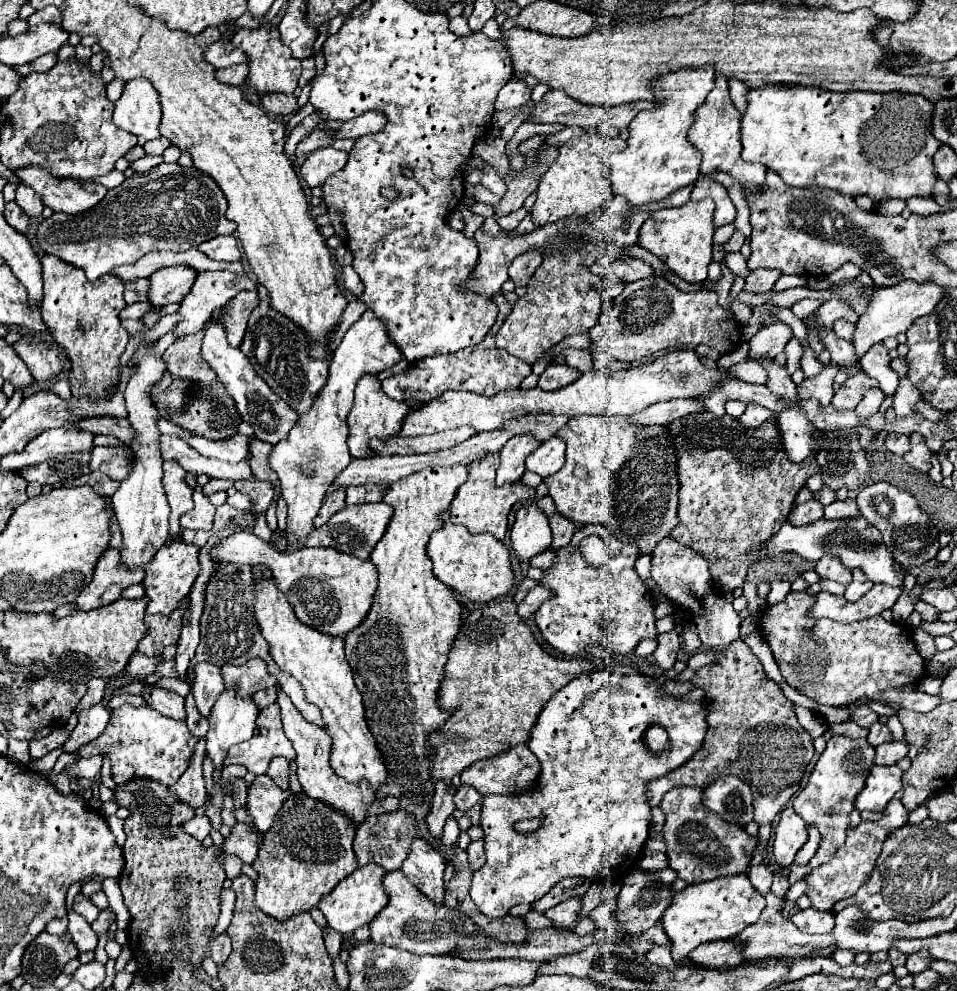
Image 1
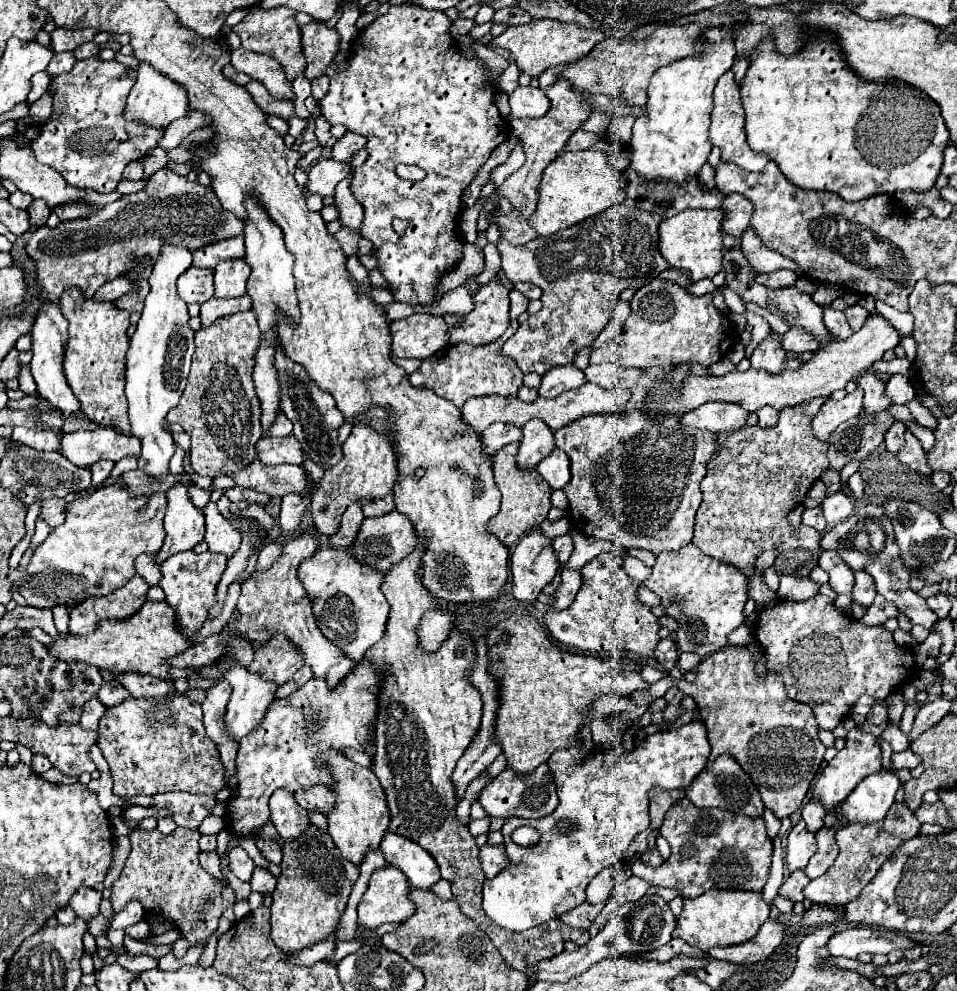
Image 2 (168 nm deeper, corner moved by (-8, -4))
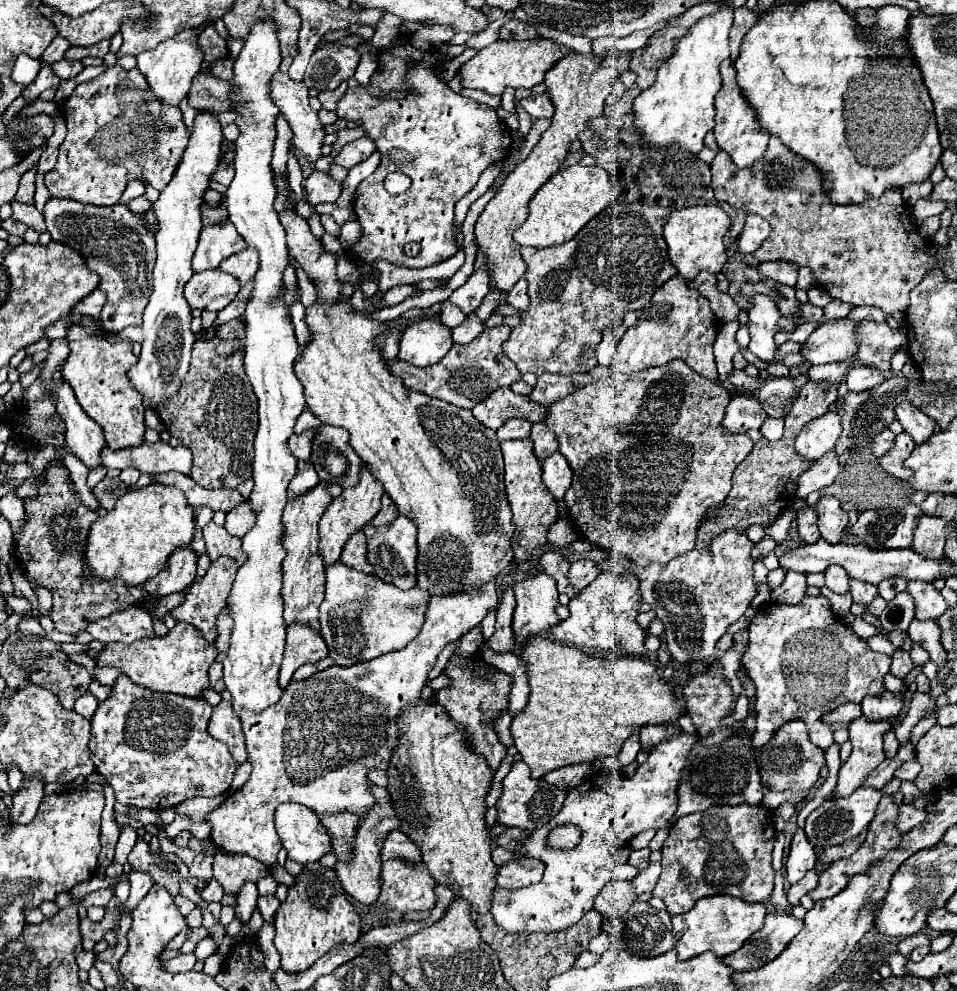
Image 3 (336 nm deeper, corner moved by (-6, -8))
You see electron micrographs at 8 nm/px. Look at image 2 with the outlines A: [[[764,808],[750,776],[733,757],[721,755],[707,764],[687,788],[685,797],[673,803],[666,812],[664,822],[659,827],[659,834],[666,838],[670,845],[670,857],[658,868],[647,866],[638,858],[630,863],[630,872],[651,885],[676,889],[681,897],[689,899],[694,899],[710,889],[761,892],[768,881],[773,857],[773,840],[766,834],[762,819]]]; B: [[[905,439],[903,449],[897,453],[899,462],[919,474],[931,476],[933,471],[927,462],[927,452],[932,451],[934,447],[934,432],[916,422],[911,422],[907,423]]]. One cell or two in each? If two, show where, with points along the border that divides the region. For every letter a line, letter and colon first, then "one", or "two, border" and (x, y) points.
A: two, border (685, 797), (699, 807), (716, 807), (734, 814), (761, 818)
B: two, border (907, 430), (911, 430), (914, 433), (921, 446), (927, 451)

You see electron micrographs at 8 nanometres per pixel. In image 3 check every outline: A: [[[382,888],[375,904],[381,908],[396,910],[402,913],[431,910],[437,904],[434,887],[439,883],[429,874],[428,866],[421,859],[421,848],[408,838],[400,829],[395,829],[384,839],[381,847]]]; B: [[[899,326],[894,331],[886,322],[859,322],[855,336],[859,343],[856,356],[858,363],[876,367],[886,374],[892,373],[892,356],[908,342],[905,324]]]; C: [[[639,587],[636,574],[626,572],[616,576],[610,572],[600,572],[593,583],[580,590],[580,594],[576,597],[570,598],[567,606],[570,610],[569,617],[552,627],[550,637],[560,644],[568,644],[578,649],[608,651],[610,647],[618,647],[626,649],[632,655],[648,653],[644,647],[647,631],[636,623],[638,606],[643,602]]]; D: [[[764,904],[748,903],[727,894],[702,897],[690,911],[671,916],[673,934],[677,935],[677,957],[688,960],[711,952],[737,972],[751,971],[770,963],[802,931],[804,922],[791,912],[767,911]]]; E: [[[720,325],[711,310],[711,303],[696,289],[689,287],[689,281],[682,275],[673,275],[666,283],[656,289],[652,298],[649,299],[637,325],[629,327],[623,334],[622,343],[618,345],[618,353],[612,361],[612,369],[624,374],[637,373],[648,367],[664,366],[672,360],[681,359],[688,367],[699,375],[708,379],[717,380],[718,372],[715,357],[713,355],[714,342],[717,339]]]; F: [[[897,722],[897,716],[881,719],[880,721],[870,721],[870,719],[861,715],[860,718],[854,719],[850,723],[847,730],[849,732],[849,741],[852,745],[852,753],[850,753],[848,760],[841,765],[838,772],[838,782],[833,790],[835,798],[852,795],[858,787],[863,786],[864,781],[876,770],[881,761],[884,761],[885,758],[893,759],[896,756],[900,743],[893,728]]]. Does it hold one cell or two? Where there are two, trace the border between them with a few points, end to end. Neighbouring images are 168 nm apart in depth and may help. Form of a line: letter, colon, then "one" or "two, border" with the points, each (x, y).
A: two, border (383, 861), (401, 857), (412, 863), (421, 862)
B: one
C: one
D: two, border (767, 911), (759, 929), (736, 950), (725, 954), (721, 958)
E: one
F: two, border (892, 730), (889, 730), (882, 739), (882, 750), (885, 757)

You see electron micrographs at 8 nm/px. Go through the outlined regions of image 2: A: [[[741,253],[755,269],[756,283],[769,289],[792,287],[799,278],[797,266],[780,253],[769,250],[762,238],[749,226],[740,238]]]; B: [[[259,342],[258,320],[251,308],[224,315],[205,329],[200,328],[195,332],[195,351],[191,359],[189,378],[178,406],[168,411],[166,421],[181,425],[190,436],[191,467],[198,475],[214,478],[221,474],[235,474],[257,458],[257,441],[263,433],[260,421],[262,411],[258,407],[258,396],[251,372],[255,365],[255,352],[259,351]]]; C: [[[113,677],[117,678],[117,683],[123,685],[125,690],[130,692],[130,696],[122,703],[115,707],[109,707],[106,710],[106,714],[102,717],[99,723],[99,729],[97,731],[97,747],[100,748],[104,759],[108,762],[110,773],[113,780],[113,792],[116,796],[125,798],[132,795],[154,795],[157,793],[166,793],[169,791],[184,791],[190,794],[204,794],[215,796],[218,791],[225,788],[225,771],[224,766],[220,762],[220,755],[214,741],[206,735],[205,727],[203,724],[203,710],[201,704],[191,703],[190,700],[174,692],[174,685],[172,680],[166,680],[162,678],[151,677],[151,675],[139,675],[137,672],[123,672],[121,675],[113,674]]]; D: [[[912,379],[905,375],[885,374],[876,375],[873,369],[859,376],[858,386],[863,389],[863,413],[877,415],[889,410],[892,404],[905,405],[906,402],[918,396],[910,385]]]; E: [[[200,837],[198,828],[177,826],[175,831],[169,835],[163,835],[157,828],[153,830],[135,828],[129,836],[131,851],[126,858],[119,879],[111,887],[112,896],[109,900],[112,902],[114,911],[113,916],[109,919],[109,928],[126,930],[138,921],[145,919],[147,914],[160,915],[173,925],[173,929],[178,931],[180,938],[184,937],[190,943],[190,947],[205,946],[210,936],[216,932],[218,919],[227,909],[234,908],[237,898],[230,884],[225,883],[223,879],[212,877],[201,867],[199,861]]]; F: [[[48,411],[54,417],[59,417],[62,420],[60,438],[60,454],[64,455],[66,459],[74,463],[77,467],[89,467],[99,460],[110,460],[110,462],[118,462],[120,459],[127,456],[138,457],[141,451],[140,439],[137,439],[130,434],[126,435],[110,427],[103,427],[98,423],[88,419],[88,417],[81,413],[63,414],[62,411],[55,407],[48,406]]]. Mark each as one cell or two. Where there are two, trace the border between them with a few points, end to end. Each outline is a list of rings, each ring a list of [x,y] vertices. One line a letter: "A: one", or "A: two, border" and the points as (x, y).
A: two, border (796, 272), (790, 268), (780, 268), (757, 274)
B: one
C: two, border (173, 692), (156, 698), (131, 697)
D: two, border (883, 377), (882, 384), (885, 394), (893, 403)
E: two, border (113, 914), (131, 900), (137, 900), (146, 914)
F: two, border (100, 425), (95, 430), (82, 429), (61, 432)

